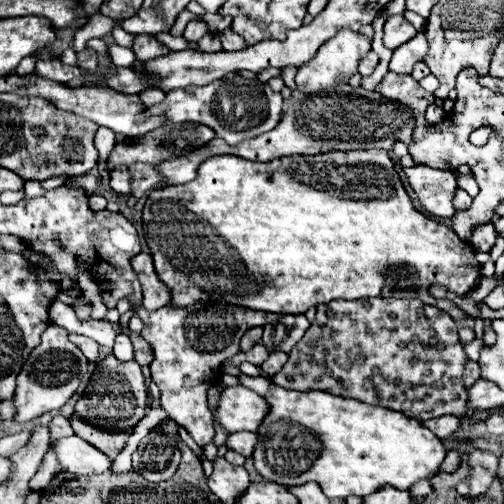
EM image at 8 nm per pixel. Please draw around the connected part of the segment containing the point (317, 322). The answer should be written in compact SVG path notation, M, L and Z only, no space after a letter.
M398 298L332 300L318 308L308 332L290 352L288 362L272 382L286 390L324 390L334 396L356 398L366 404L404 412L422 422L446 414L464 418L468 408L468 394L462 380L466 362L468 356L458 342L458 324L436 306L420 304L420 300Z

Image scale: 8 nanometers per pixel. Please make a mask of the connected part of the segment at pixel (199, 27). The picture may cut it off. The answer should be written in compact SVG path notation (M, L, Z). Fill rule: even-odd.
M190 20L188 26L186 26L186 30L184 30L184 38L186 38L186 42L194 44L194 42L198 42L206 32L208 32L208 30L206 30L206 24L204 24L202 20Z

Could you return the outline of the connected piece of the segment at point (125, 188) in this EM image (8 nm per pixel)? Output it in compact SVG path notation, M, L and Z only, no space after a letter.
M116 168L116 172L110 174L110 186L118 194L130 194L130 190L132 190L130 182L132 182L132 176L130 176L128 168Z

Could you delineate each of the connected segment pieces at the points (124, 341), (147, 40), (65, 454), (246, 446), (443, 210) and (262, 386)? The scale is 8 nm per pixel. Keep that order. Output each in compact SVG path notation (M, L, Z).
M118 334L116 340L114 340L114 356L120 360L120 362L128 362L134 358L134 352L132 352L132 342L126 334Z
M136 36L136 40L138 40L138 46L134 42L132 48L136 54L144 54L144 60L150 60L150 56L162 56L164 52L170 52L170 48L156 42L154 36Z
M68 436L54 444L58 460L64 470L80 476L108 472L112 468L112 460L90 442L80 436Z
M236 432L236 434L230 434L226 440L226 446L240 452L242 456L252 456L256 444L258 444L258 434L254 432Z
M430 166L404 168L404 172L406 172L410 186L418 194L420 204L426 208L426 212L430 212L434 216L444 216L444 218L454 216L456 208L454 208L452 200L458 190L454 172L436 170Z
M240 376L242 386L248 386L250 390L256 390L260 396L266 396L270 392L270 380L266 376Z

